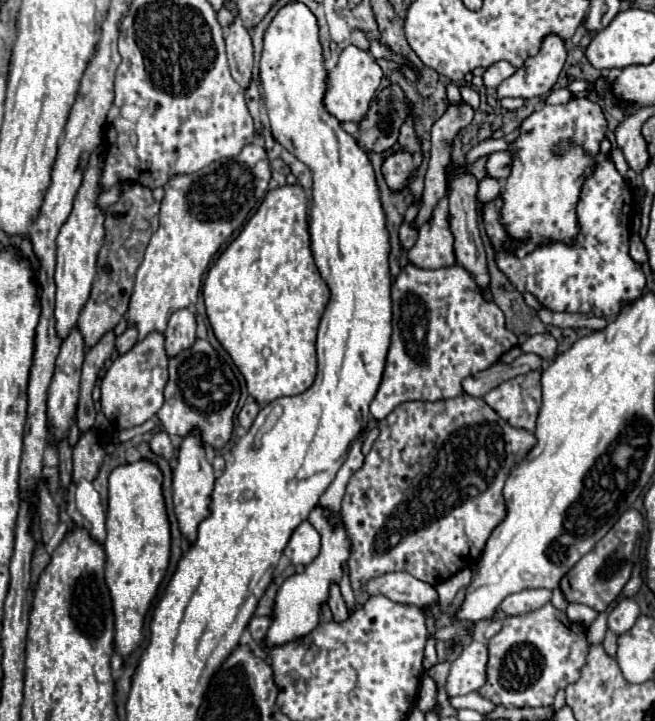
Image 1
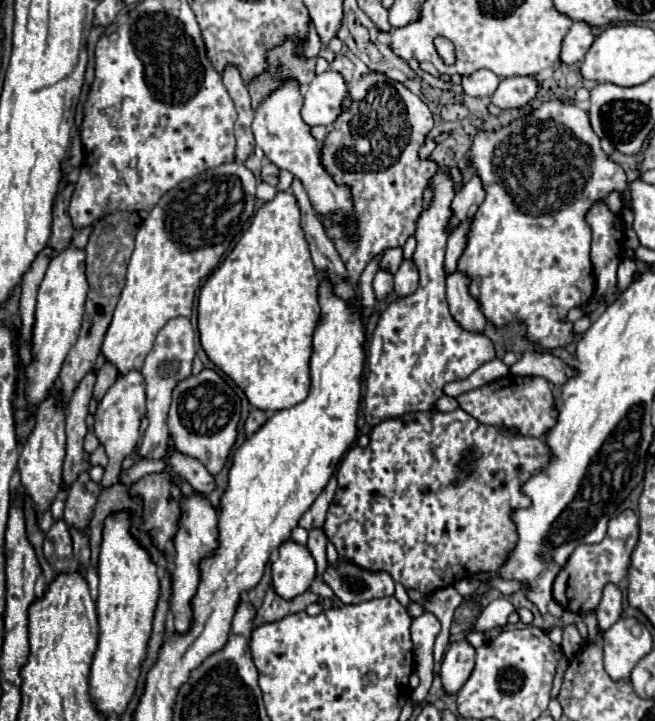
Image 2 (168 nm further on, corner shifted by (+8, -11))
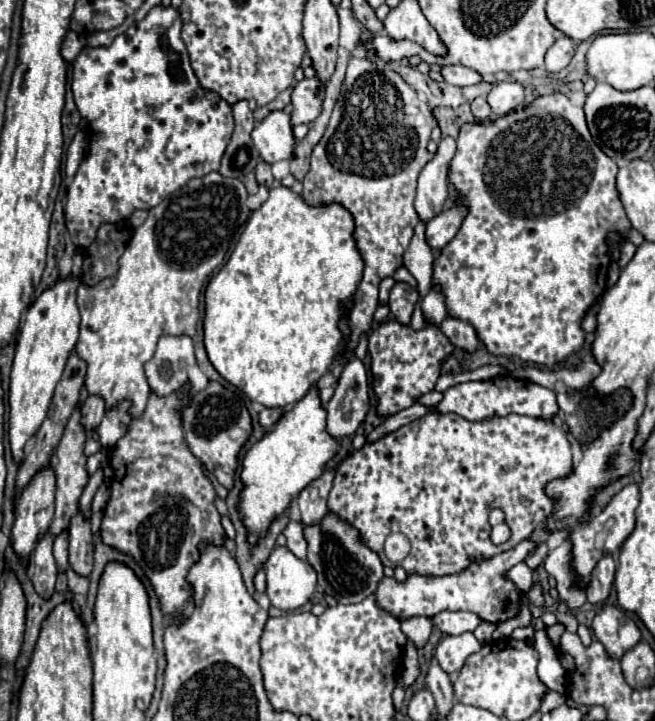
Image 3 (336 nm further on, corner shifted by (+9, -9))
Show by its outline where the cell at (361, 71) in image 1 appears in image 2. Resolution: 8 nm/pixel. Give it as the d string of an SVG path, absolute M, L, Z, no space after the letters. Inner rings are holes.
M326 70L318 74L306 94L302 118L310 126L330 126L342 114L344 100L350 96L348 82L340 72Z

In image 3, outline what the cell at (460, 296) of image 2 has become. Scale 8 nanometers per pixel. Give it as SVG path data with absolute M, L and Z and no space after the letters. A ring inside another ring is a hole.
M445 318L441 324L441 332L449 338L449 342L453 342L453 348L457 348L457 350L475 352L479 346L477 334L467 322L461 322L455 318Z

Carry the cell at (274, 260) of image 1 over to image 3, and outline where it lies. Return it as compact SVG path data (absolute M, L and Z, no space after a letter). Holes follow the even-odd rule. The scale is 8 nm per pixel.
M277 186L269 190L269 198L261 204L259 210L255 210L231 254L231 258L227 260L227 264L211 278L211 282L207 284L205 290L205 320L203 320L203 328L205 328L205 348L209 354L211 364L215 366L215 370L233 386L237 386L239 390L243 390L247 394L247 398L251 402L259 402L267 408L287 408L295 402L299 402L311 386L315 386L319 382L319 378L323 374L329 372L329 366L333 362L333 358L337 356L337 350L343 342L343 334L337 326L337 322L341 322L341 314L345 314L345 318L349 316L349 310L345 310L345 302L351 302L357 286L361 282L361 274L363 274L363 258L361 252L357 250L357 242L353 238L353 230L355 230L355 222L353 216L349 214L349 210L345 210L341 204L333 202L333 204L325 204L325 206L309 206L301 194L295 194L291 188L285 186Z

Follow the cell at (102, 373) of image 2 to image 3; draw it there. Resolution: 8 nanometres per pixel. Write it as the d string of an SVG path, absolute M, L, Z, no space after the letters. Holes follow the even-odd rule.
M89 396L81 408L81 426L85 426L85 432L93 432L99 426L103 414L103 400L99 396Z

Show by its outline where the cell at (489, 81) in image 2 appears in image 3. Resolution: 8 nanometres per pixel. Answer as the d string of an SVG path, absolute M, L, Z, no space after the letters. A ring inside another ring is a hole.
M453 64L453 66L443 66L441 68L441 76L445 82L455 84L455 86L473 86L477 82L481 82L481 76L475 70L469 70L465 66Z

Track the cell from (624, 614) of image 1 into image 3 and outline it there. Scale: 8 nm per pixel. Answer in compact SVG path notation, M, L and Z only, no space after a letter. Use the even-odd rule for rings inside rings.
M605 554L591 572L591 580L587 586L587 600L591 604L603 604L609 596L613 578L615 578L615 560L611 554Z

